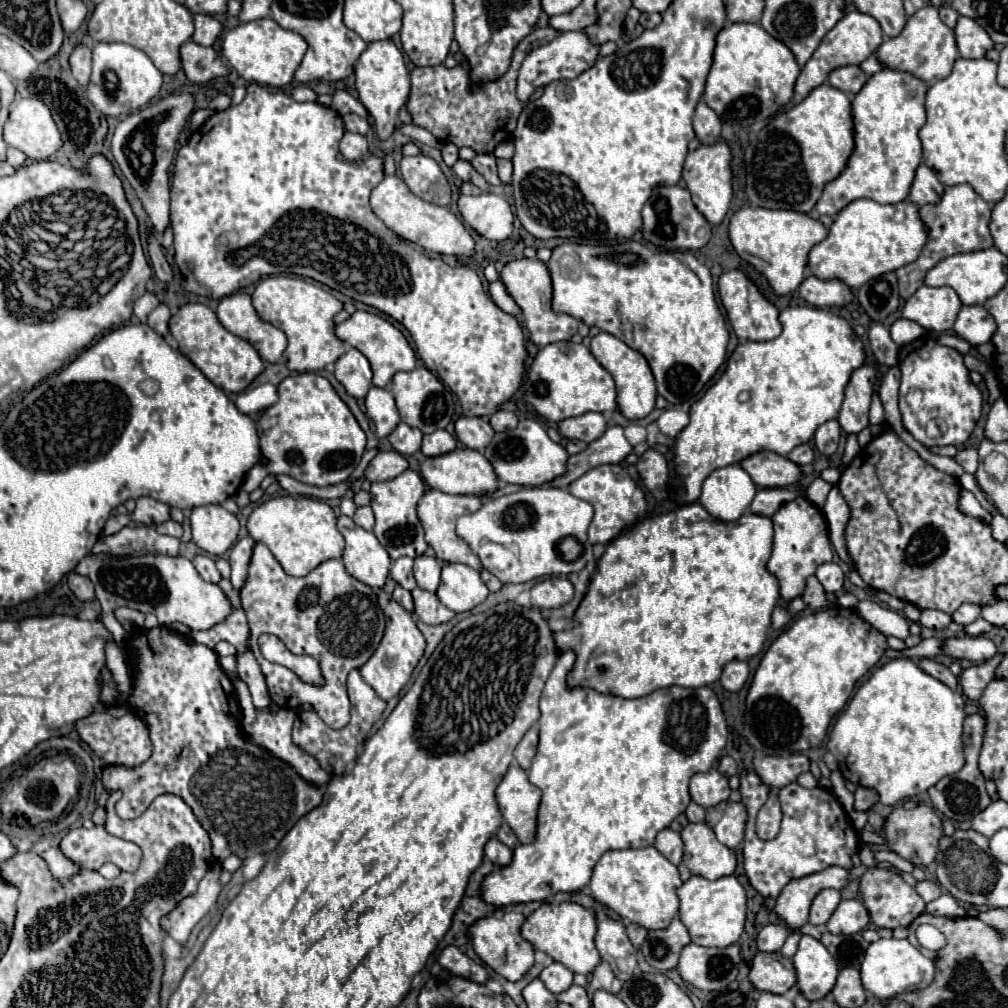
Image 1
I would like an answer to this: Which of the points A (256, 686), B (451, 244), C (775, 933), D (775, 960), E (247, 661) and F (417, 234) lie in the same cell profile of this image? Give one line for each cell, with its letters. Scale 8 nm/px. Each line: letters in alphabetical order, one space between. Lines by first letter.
A E
B F
C
D

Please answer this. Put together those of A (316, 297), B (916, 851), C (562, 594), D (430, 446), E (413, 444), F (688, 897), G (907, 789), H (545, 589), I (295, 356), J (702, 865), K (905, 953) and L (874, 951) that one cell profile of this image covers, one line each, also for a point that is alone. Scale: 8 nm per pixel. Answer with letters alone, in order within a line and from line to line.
A I
B
C H
D
E
F
G
J
K L

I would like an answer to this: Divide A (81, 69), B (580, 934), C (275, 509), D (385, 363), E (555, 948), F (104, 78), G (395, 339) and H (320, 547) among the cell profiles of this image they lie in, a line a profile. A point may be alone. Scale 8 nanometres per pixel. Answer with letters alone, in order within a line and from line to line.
A
B E
C H
D G
F

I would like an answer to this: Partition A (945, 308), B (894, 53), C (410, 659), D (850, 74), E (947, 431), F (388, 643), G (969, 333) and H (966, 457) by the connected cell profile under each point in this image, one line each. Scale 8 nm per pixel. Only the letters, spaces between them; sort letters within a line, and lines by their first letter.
A
B
C F
D
E
G
H

